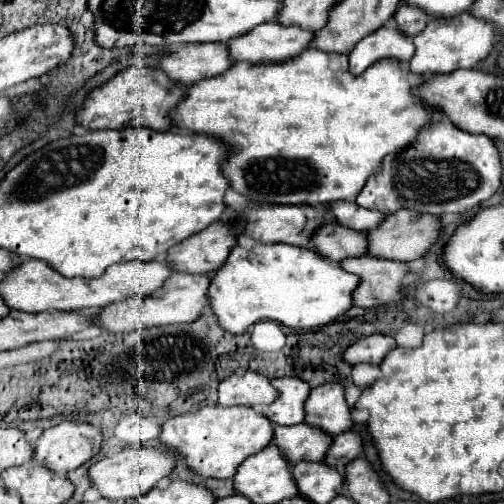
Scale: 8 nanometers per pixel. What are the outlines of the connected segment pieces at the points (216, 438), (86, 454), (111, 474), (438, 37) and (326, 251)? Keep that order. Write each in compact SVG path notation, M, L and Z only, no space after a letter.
M204 406L196 414L180 414L168 418L162 424L158 442L164 444L168 450L180 454L186 460L186 466L204 478L232 478L242 460L266 448L272 442L272 436L272 422L254 408Z
M60 422L48 430L44 430L40 434L40 438L34 442L34 456L32 460L38 466L44 466L56 474L66 474L70 470L76 470L78 466L82 466L84 462L92 460L94 454L98 454L100 446L102 446L102 432L90 424L82 424L82 422Z
M122 448L108 458L98 460L88 468L88 478L92 488L100 492L106 500L130 500L146 494L156 486L158 480L170 474L174 468L174 454L164 448Z
M470 12L432 20L416 38L416 52L410 60L410 70L416 74L450 74L458 68L474 68L478 62L488 58L494 50L494 44L502 40L502 34L494 28L494 24L472 16Z
M330 224L320 228L312 242L316 244L316 252L320 252L326 260L340 262L354 256L364 256L368 252L368 234L350 230L340 224Z

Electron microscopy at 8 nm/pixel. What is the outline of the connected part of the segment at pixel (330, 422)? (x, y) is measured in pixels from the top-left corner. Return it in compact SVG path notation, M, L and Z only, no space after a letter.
M338 382L314 388L304 404L304 422L336 436L352 428L350 406L344 400L344 386Z

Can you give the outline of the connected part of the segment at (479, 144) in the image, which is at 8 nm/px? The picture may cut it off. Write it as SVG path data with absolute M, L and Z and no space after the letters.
M446 120L422 128L422 134L412 146L388 156L382 170L366 182L356 204L388 214L402 208L428 214L468 212L492 198L500 184L502 164L494 140L482 134L464 132Z

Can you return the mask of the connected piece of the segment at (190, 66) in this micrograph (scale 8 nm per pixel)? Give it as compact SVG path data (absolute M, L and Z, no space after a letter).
M190 44L186 48L174 50L160 58L158 68L164 70L174 82L182 86L192 86L198 80L218 76L234 66L226 44Z

